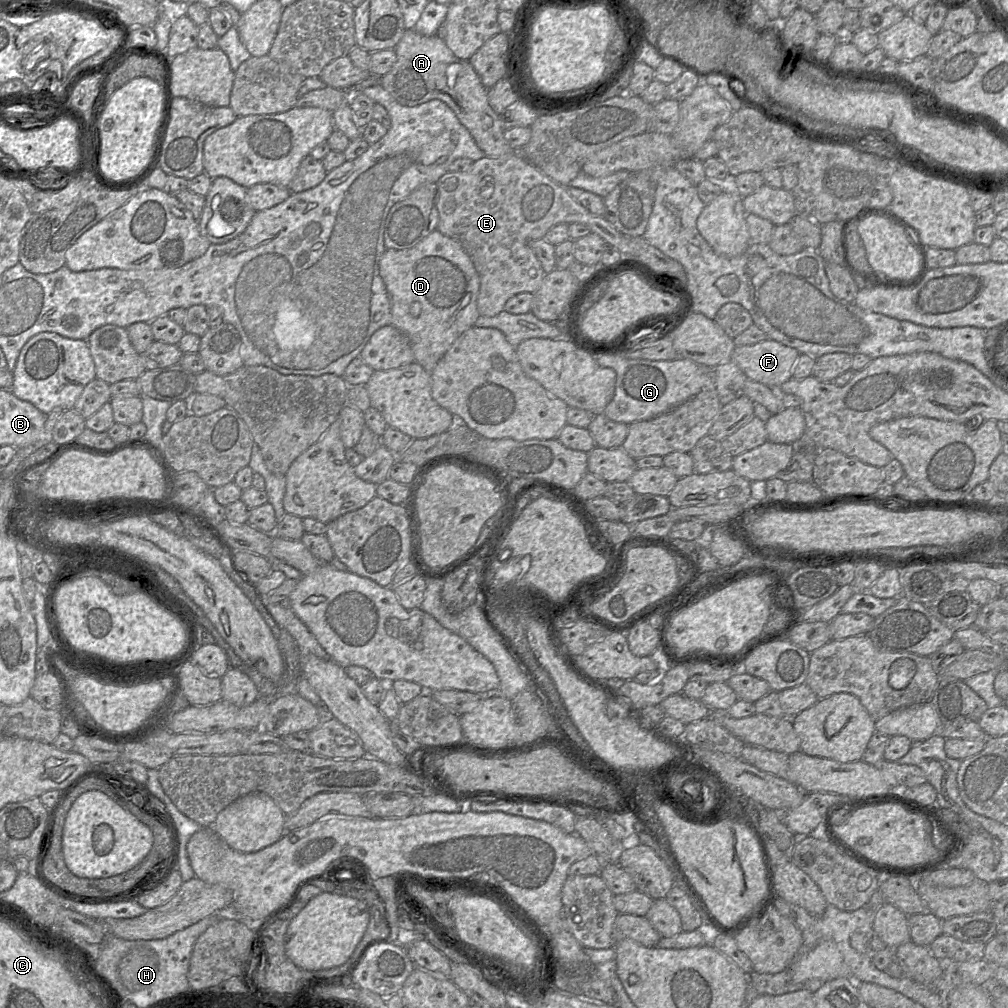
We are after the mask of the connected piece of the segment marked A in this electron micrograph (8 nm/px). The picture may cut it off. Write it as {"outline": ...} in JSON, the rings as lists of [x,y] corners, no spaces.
{"outline":[[[414,29],[406,30],[398,44],[394,48],[397,61],[391,70],[379,78],[379,84],[401,105],[417,106],[433,99],[444,102],[456,115],[460,123],[467,128],[477,146],[487,157],[500,157],[514,152],[504,139],[504,127],[501,116],[490,106],[488,90],[482,83],[469,60],[463,60],[455,56],[448,48],[445,41],[435,35],[422,35]]]}

